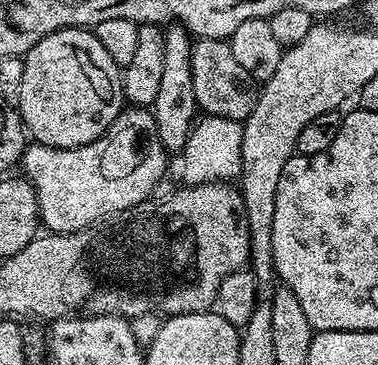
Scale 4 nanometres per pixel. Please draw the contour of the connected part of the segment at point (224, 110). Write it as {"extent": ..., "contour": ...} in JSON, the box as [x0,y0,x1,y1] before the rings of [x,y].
{"extent":[190,38,261,123],"contour":[[[199,38],[192,47],[190,71],[194,75],[194,99],[207,116],[243,123],[250,111],[254,111],[261,86],[250,75],[250,71],[246,71],[246,67],[234,59],[234,51],[230,51],[227,40]]]}

